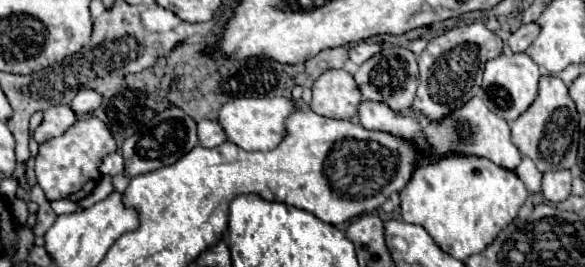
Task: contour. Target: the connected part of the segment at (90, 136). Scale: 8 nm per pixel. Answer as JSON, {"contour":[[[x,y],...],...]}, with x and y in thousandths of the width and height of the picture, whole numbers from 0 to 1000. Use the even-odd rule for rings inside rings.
{"contour":[[[150,438],[130,453],[106,513],[96,513],[75,543],[68,543],[62,588],[62,663],[65,693],[75,708],[82,753],[92,745],[123,745],[137,753],[164,700],[171,670],[168,618],[178,581],[198,566],[198,528],[185,476],[168,438]]]}

